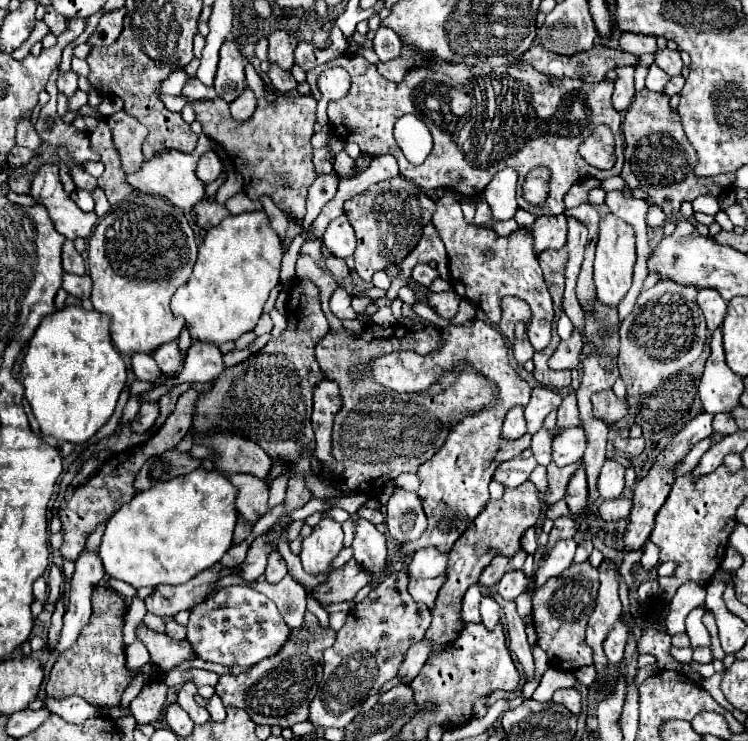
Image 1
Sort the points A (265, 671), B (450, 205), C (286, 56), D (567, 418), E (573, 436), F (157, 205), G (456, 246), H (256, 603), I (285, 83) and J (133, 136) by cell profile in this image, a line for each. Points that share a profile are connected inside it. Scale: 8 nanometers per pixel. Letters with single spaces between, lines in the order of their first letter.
A
B G
C
D
E
F
H
I
J

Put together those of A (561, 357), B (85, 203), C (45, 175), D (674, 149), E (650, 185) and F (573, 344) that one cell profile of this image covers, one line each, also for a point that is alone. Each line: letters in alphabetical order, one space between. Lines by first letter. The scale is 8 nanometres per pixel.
A F
B
C
D E

